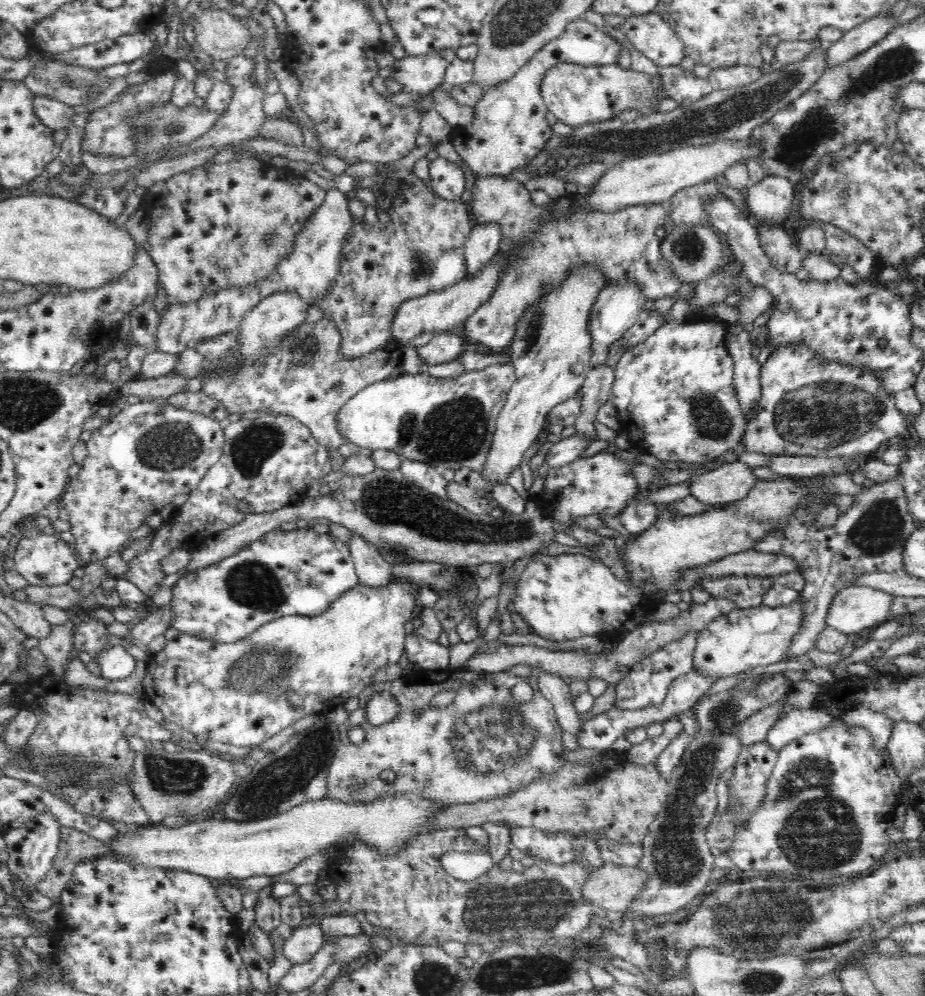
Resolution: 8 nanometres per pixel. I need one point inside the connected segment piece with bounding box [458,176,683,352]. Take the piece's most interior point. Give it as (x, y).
(540, 247)

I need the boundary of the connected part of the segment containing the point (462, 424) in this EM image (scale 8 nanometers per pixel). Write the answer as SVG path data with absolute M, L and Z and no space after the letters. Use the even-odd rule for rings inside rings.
M490 364L483 370L467 371L456 379L439 380L428 373L416 375L394 375L382 382L374 382L358 390L343 403L335 415L335 426L348 444L368 450L391 450L408 460L432 464L439 469L470 468L482 470L492 437L496 429L498 414L506 402L508 390L517 382L515 367L508 364Z

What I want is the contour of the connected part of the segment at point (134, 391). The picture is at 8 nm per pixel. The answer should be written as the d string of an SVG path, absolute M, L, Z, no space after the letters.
M178 372L169 373L167 376L160 376L150 379L133 379L121 384L121 394L130 396L136 395L140 398L168 398L178 392L185 391L189 379Z

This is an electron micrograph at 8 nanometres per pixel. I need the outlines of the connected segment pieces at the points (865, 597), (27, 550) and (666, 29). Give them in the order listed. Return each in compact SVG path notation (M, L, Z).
M852 586L837 590L827 610L826 625L849 635L885 623L891 598L885 592L867 586Z
M23 520L19 523L22 526L22 538L20 538L14 556L14 568L31 585L34 586L52 586L66 584L74 575L73 572L82 566L83 563L73 552L73 547L63 541L60 535L48 535L43 530L38 530L36 522L32 520Z
M650 12L626 18L619 30L634 48L659 68L679 65L685 57L682 41L660 14Z

